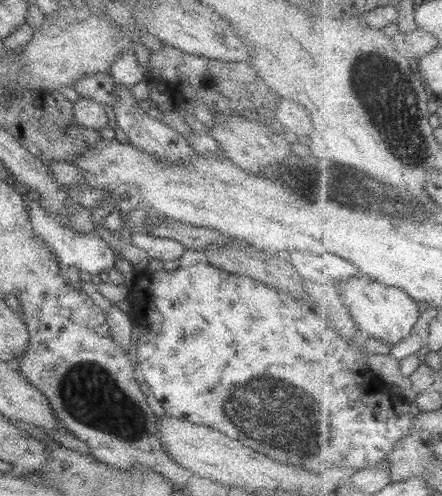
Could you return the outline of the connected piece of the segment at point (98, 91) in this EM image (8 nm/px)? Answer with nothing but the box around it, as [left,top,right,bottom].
[69,73,118,111]

